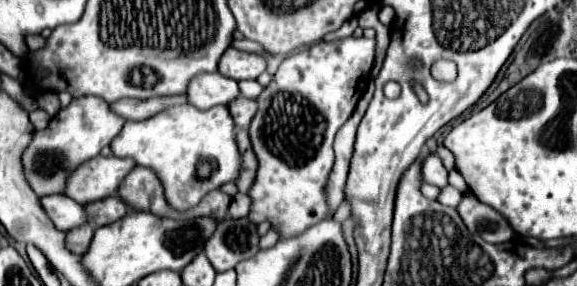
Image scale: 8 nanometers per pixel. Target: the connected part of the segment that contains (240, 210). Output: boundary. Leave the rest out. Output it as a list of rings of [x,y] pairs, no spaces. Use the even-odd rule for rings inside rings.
[[[238,193],[238,195],[232,199],[230,215],[232,215],[232,217],[248,217],[250,205],[252,205],[250,195],[246,195],[246,193]]]

